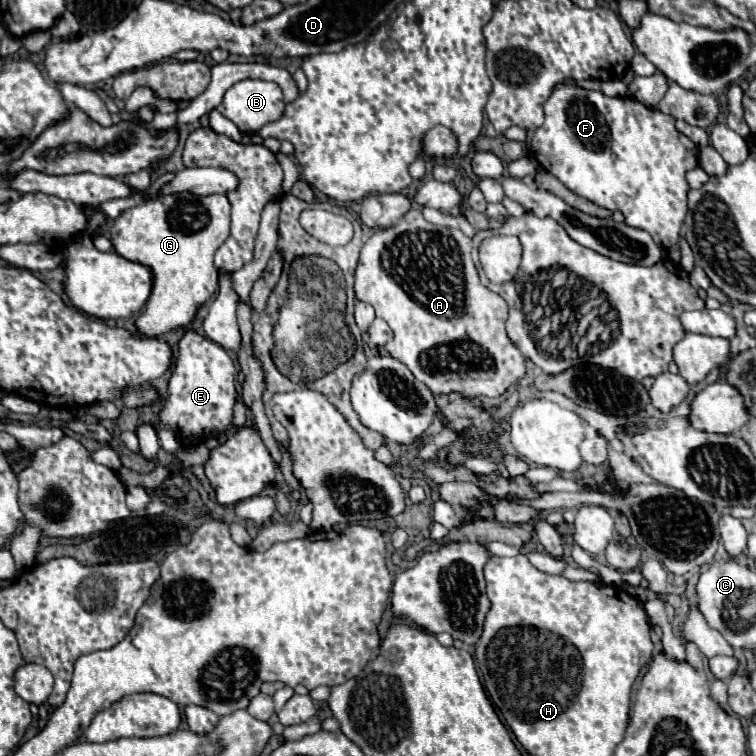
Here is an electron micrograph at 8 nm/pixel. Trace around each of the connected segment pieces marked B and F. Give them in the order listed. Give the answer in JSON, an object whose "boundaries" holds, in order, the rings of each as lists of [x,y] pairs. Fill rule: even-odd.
{"boundaries":[[[[242,80],[236,82],[216,108],[232,120],[242,134],[256,134],[262,126],[276,122],[284,114],[282,90],[274,82]]],[[[570,82],[554,86],[544,104],[546,120],[532,136],[532,156],[536,162],[554,174],[574,194],[608,210],[620,210],[628,226],[646,230],[662,248],[678,244],[680,226],[688,212],[688,182],[686,172],[698,166],[696,144],[676,130],[674,118],[656,108],[648,108],[632,98],[610,98],[600,90],[586,90]]]]}

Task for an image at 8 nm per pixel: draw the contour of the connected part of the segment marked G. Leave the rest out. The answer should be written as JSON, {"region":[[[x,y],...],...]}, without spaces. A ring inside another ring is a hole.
{"region":[[[180,192],[176,194],[176,200],[174,198],[166,200],[164,196],[158,196],[154,200],[148,200],[144,204],[124,210],[112,222],[110,240],[112,240],[114,252],[124,256],[126,260],[134,260],[150,266],[154,274],[152,294],[136,320],[136,326],[144,336],[148,338],[160,336],[178,326],[190,324],[198,306],[204,304],[218,290],[218,270],[214,266],[214,252],[226,242],[228,230],[230,230],[230,202],[226,194],[210,194],[200,198],[196,194]]]}

